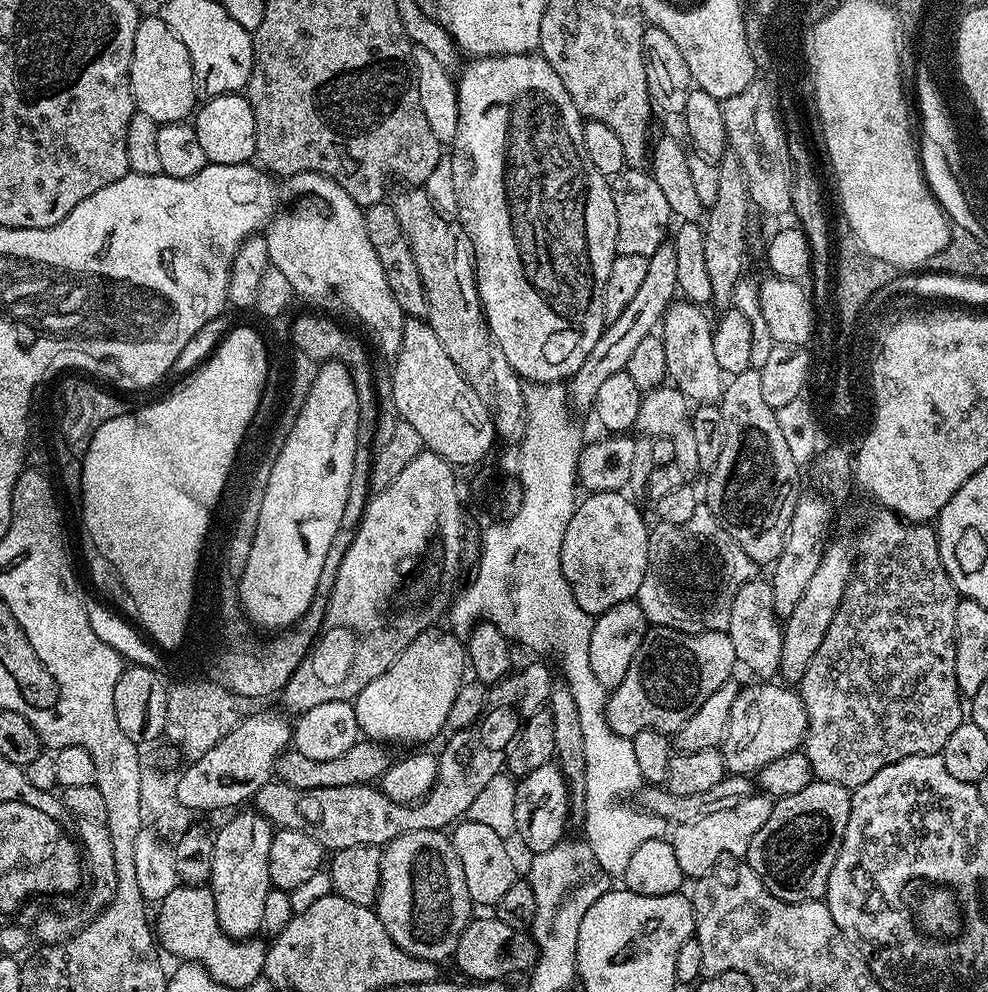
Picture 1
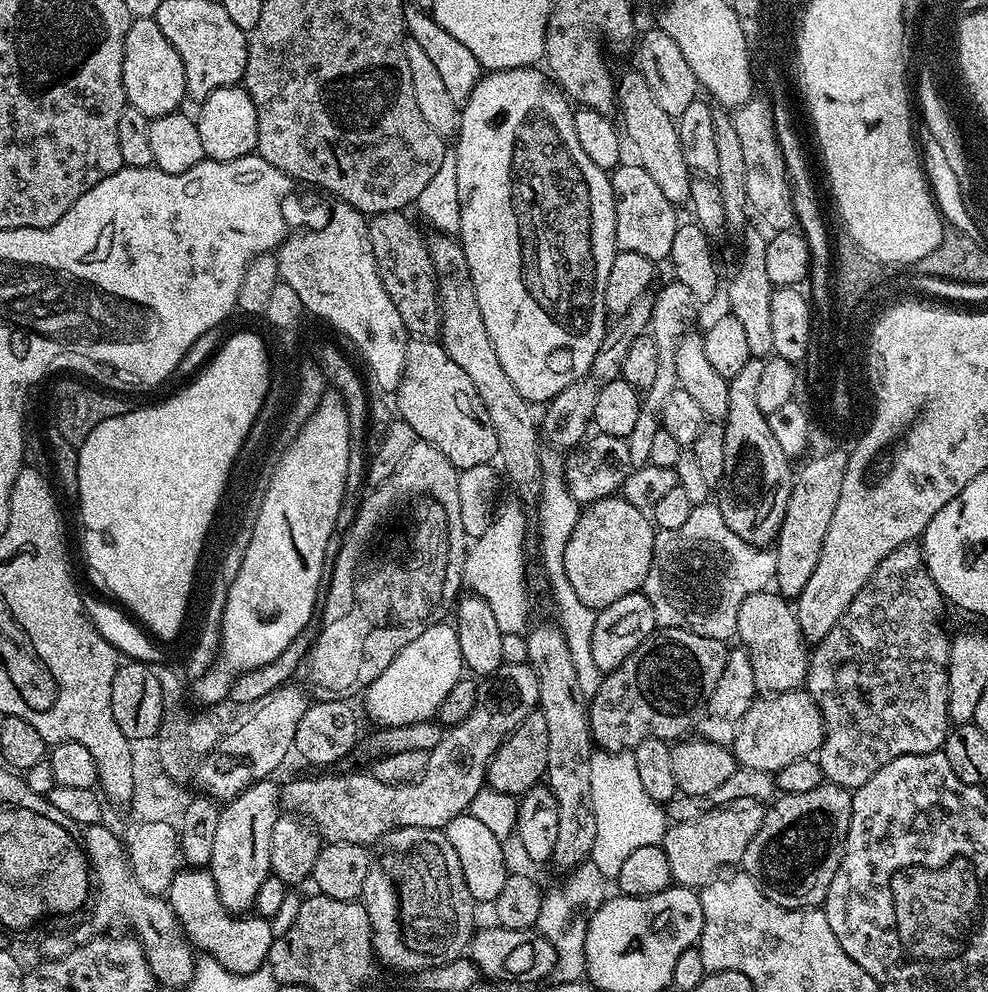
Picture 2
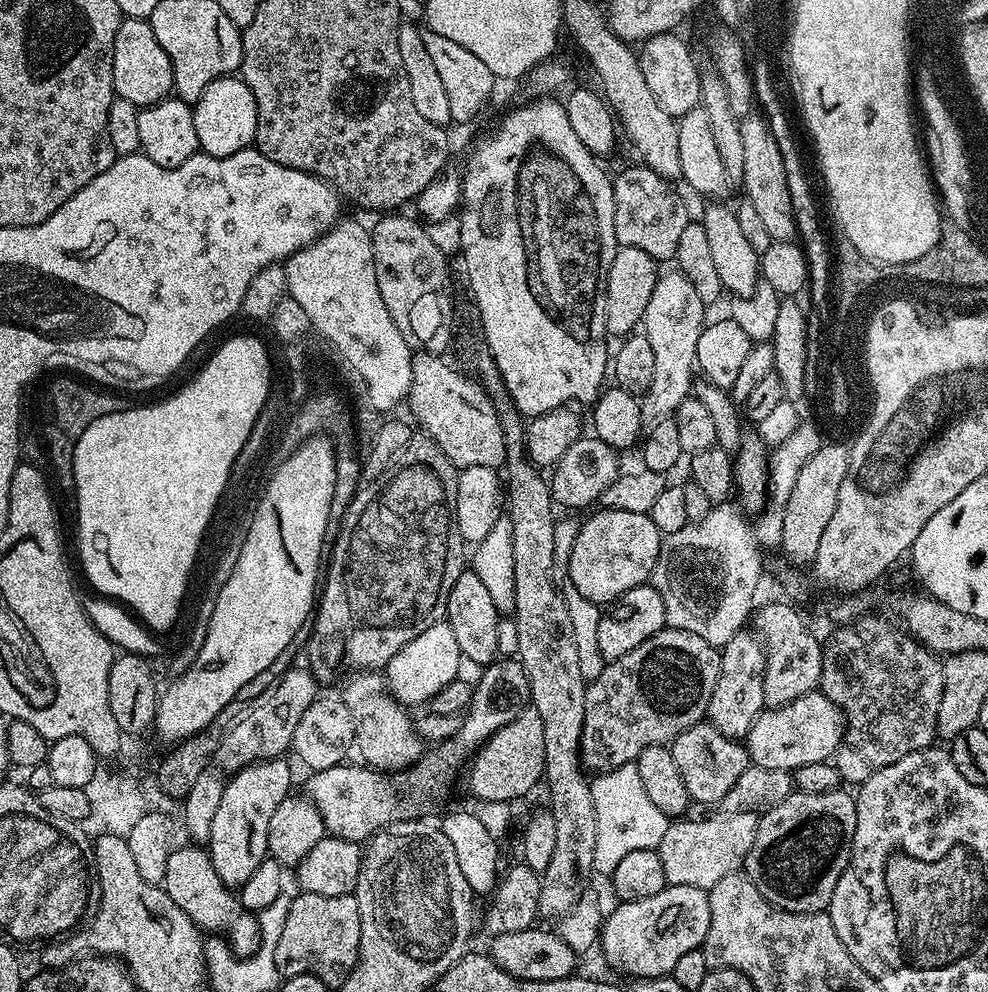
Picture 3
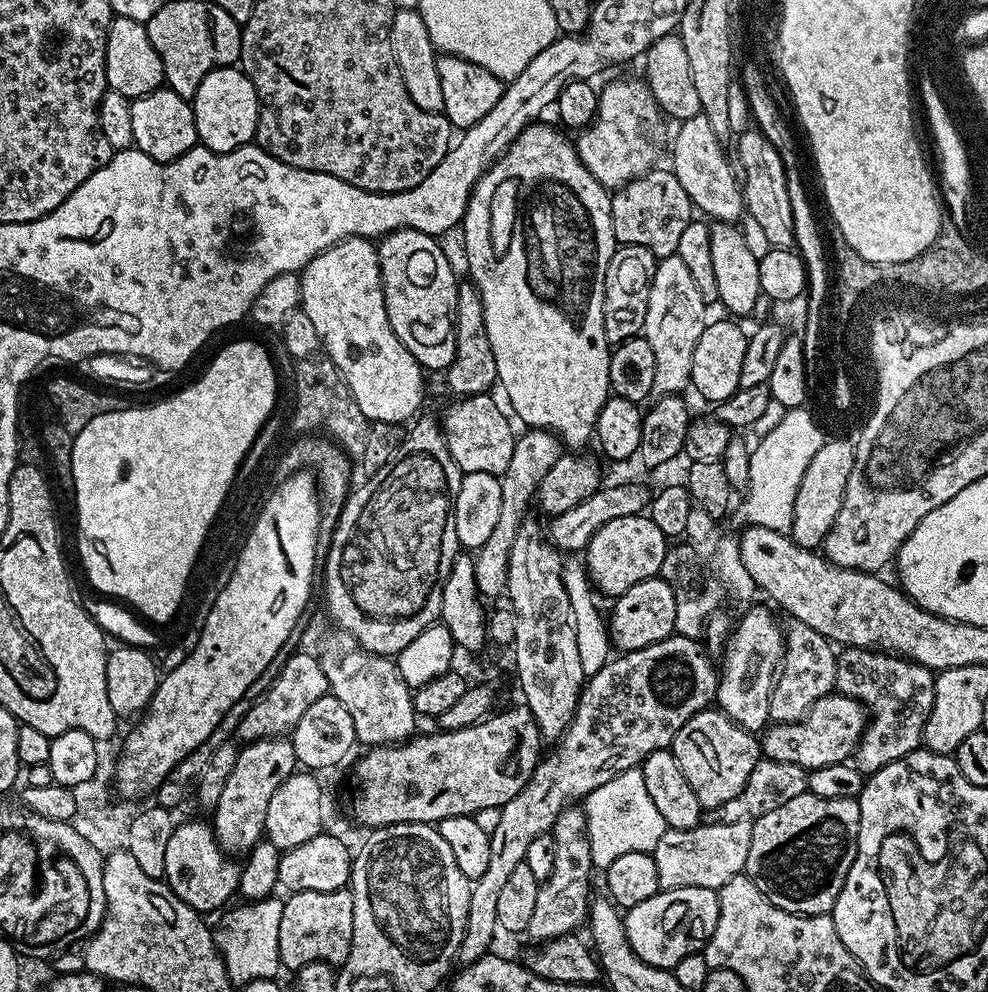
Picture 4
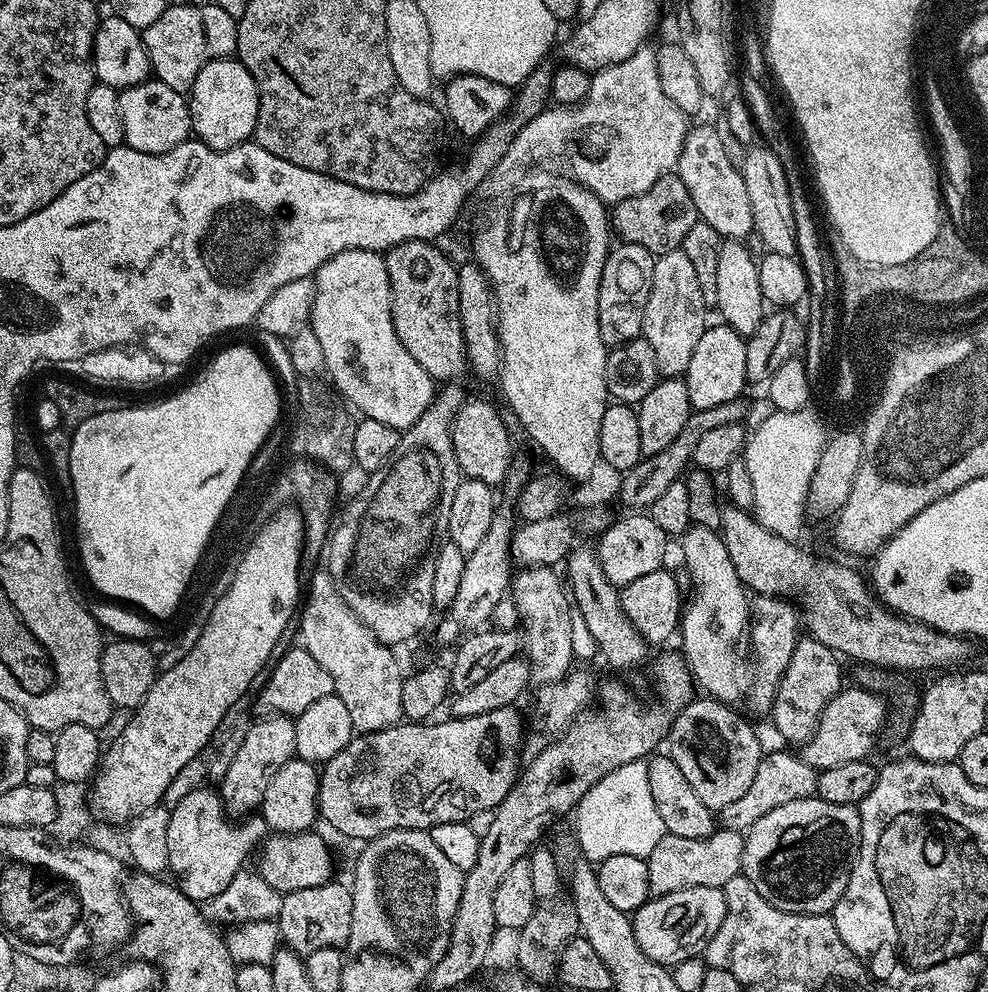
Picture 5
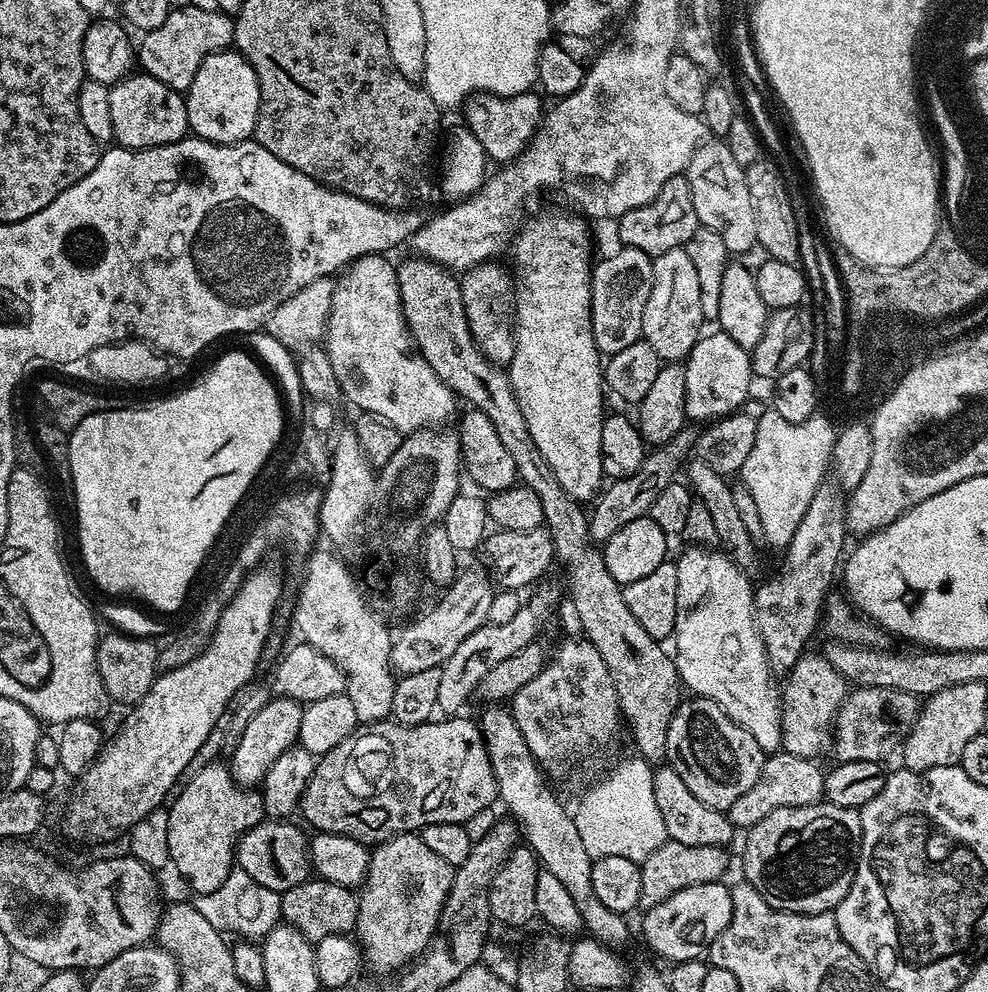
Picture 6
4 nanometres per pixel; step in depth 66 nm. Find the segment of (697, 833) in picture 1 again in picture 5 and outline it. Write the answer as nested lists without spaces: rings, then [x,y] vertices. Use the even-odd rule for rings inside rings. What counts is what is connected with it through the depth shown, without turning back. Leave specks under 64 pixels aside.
[[[731,826],[721,827],[706,838],[678,838],[664,835],[662,842],[654,846],[648,857],[650,870],[650,890],[653,897],[674,894],[683,888],[697,888],[710,886],[723,888],[730,878],[741,875],[742,850],[744,849],[744,836]]]

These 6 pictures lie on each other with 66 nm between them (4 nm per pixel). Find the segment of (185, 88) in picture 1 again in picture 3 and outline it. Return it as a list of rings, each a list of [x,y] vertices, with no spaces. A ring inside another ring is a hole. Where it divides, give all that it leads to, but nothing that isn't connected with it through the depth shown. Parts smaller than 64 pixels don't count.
[[[124,18],[114,40],[114,90],[121,100],[134,102],[137,108],[148,108],[173,91],[172,67],[166,50],[144,18]]]

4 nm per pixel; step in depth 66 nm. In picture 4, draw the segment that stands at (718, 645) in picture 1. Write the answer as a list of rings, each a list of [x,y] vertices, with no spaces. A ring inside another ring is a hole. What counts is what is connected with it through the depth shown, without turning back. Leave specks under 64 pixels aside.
[[[673,634],[667,636],[662,642],[654,642],[650,646],[646,646],[642,650],[634,650],[617,655],[615,658],[609,659],[606,666],[602,666],[602,670],[598,670],[598,674],[587,677],[584,689],[580,692],[580,701],[576,707],[574,718],[570,722],[570,726],[564,731],[564,735],[560,737],[556,748],[552,753],[545,755],[541,759],[540,764],[534,770],[534,774],[530,778],[530,782],[518,794],[514,794],[514,798],[510,798],[510,802],[506,802],[500,809],[500,817],[498,818],[498,826],[494,826],[494,830],[490,833],[490,862],[486,865],[486,870],[482,873],[482,878],[478,878],[472,885],[472,893],[470,894],[470,910],[466,918],[466,930],[464,937],[460,943],[460,954],[458,957],[461,965],[474,962],[478,958],[489,955],[492,939],[498,936],[498,897],[502,895],[502,886],[510,878],[510,873],[514,871],[520,864],[524,863],[526,858],[526,849],[530,847],[530,842],[534,842],[534,838],[549,835],[554,826],[554,822],[558,818],[558,814],[563,808],[569,807],[573,802],[583,801],[585,796],[589,796],[598,786],[606,786],[606,782],[610,782],[610,778],[614,778],[618,774],[622,774],[631,768],[638,768],[644,763],[650,754],[654,754],[654,750],[659,748],[668,748],[671,745],[674,734],[678,734],[678,730],[682,730],[682,726],[686,726],[686,722],[690,722],[690,718],[694,714],[698,714],[704,708],[709,707],[716,698],[716,686],[718,683],[718,670],[712,666],[712,660],[707,656],[705,645],[699,639],[690,636],[681,636]]]

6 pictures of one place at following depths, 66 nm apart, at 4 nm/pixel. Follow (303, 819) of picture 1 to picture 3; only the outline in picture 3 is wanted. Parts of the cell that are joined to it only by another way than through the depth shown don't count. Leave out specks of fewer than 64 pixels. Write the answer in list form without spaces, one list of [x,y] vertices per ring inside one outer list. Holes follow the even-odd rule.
[[[497,658],[481,672],[484,673],[481,674],[480,681],[475,681],[472,703],[468,705],[460,721],[458,734],[429,747],[410,770],[399,774],[385,774],[359,763],[350,765],[351,763],[345,762],[309,775],[303,791],[318,810],[318,814],[322,814],[327,835],[364,842],[388,824],[431,817],[436,804],[447,798],[452,783],[459,776],[461,779],[476,751],[495,732],[502,730],[506,722],[514,722],[514,718],[518,718],[518,714],[529,707],[528,679],[519,659]]]

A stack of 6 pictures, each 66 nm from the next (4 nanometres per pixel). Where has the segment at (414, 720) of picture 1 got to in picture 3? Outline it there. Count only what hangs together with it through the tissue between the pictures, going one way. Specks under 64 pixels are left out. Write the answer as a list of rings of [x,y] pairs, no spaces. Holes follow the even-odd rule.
[[[447,622],[430,626],[422,630],[418,638],[406,642],[406,646],[402,646],[402,650],[394,654],[394,658],[390,658],[390,662],[386,665],[389,693],[405,706],[427,705],[428,701],[434,698],[434,694],[442,690],[442,686],[446,686],[461,675],[460,664],[462,665],[462,657],[451,626]]]

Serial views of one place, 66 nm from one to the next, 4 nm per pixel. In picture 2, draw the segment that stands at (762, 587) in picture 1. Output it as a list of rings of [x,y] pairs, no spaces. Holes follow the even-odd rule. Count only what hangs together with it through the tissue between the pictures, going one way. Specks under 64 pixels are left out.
[[[772,590],[750,594],[738,609],[735,635],[754,666],[754,682],[756,683],[757,693],[795,692],[807,681],[810,648],[804,642],[804,635],[798,626],[798,618],[793,605],[785,597]]]

